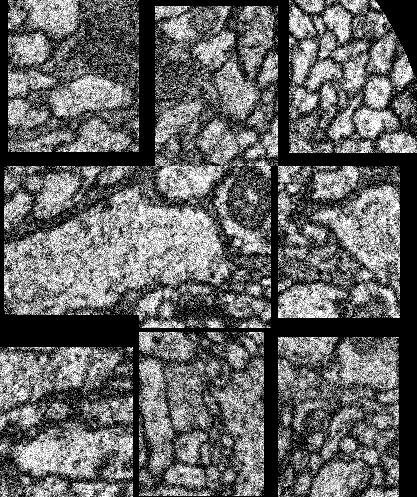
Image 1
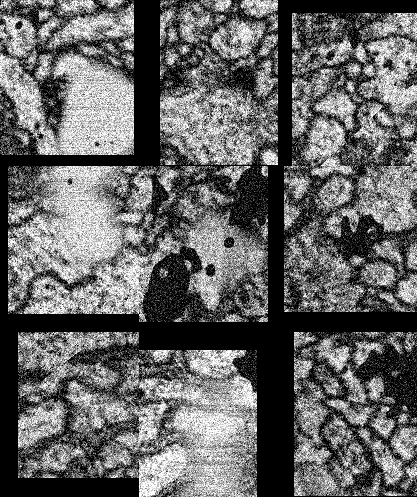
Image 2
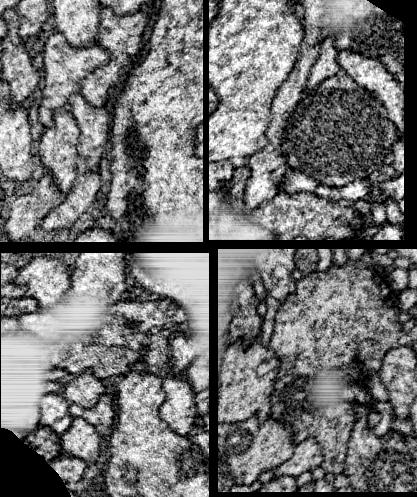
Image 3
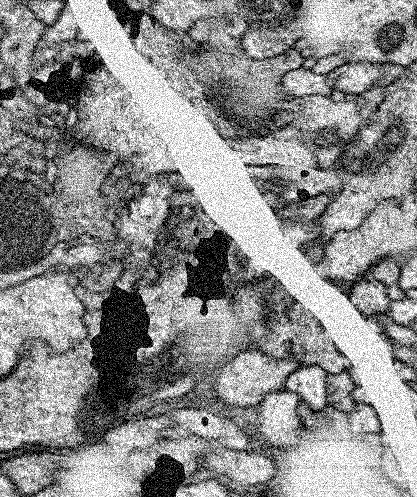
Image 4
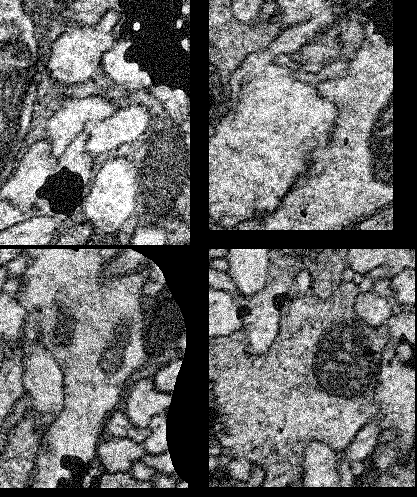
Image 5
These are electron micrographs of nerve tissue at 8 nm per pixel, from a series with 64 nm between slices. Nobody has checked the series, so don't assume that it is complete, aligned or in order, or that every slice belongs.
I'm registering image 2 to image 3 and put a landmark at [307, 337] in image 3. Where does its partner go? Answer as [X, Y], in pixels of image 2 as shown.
[236, 132]

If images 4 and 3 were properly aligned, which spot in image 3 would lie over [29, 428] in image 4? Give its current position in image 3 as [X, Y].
[157, 62]

